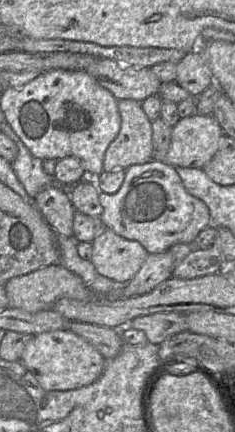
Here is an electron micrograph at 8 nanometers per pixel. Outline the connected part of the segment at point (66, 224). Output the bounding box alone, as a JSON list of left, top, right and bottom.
[34,184,76,238]

